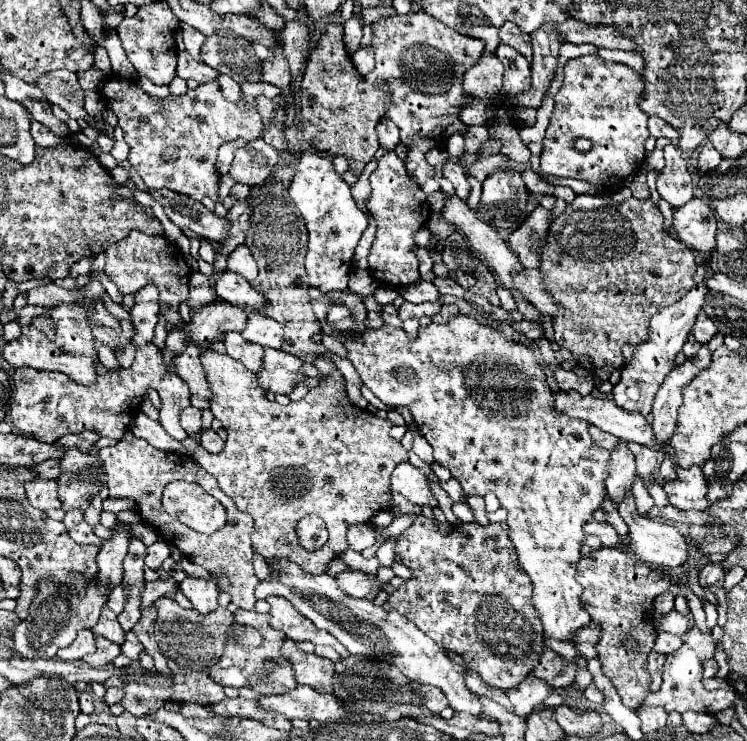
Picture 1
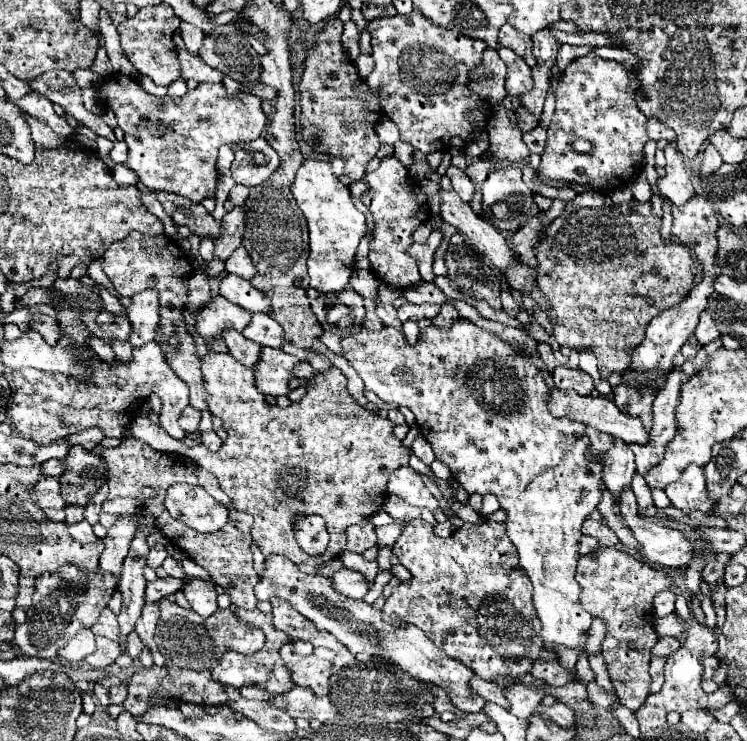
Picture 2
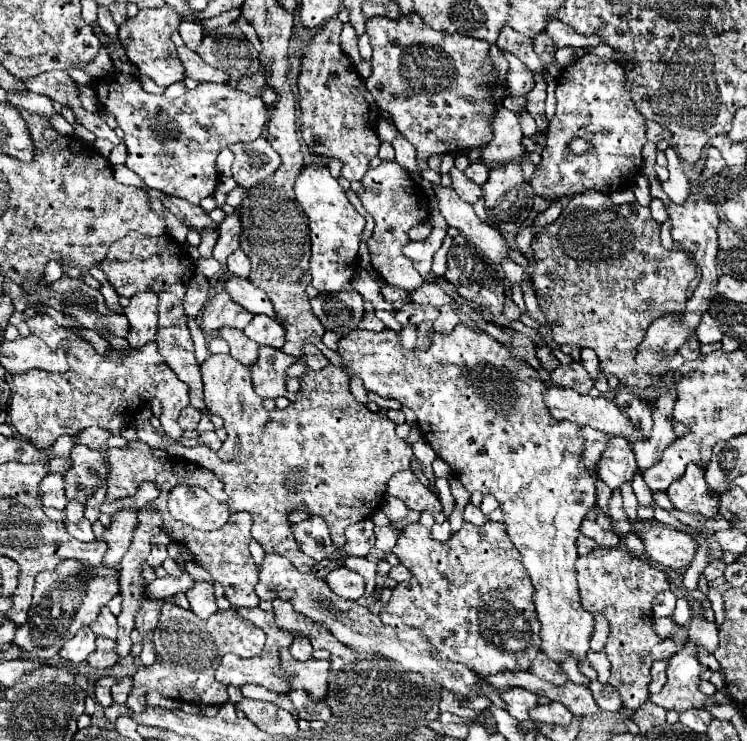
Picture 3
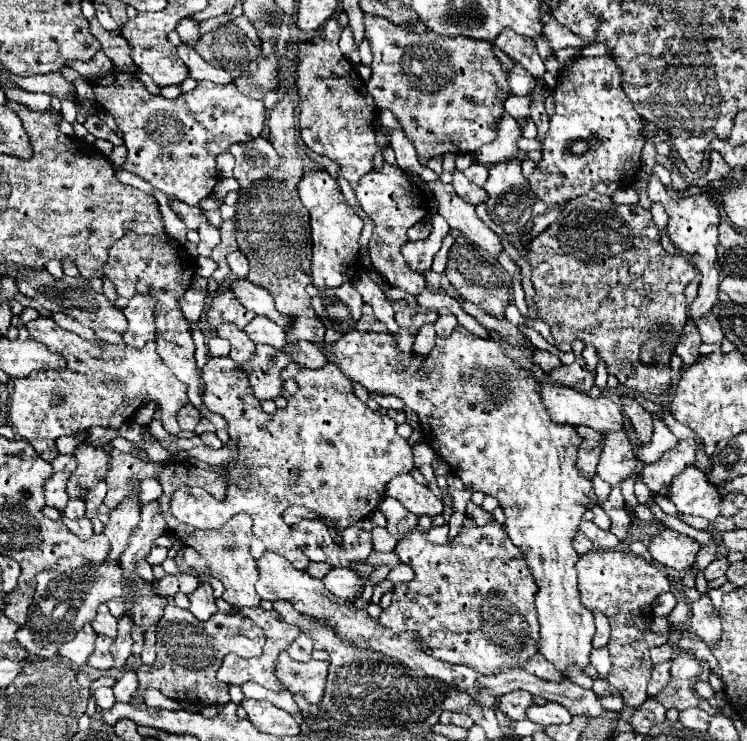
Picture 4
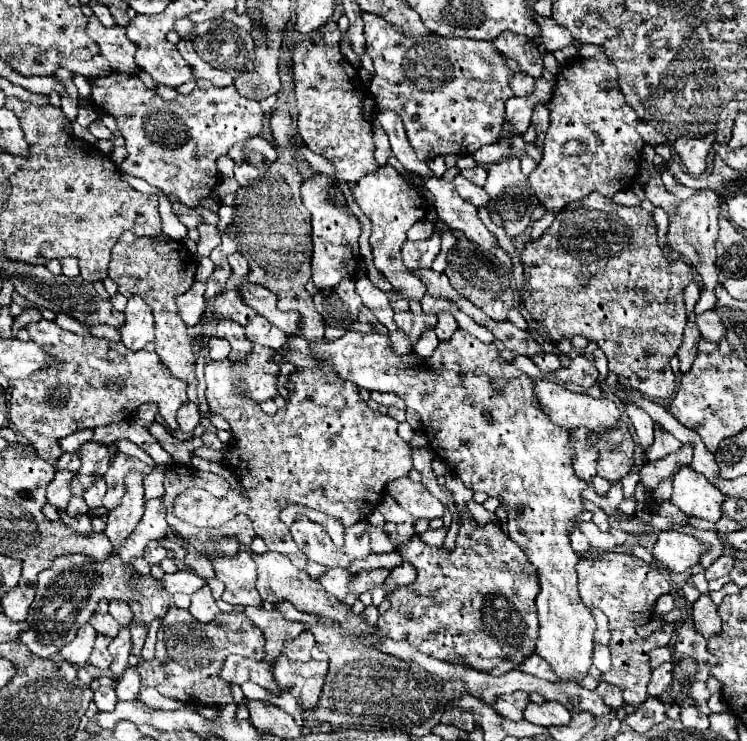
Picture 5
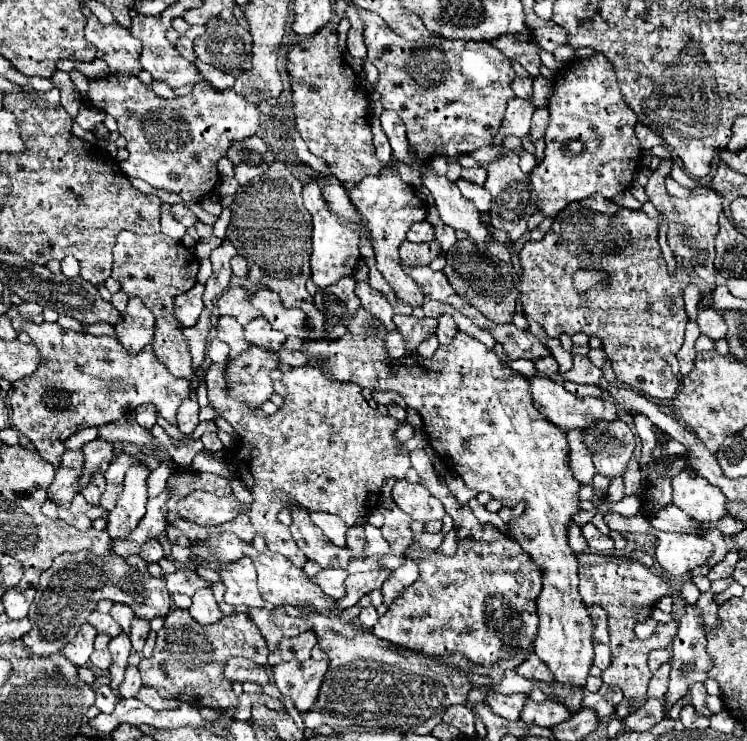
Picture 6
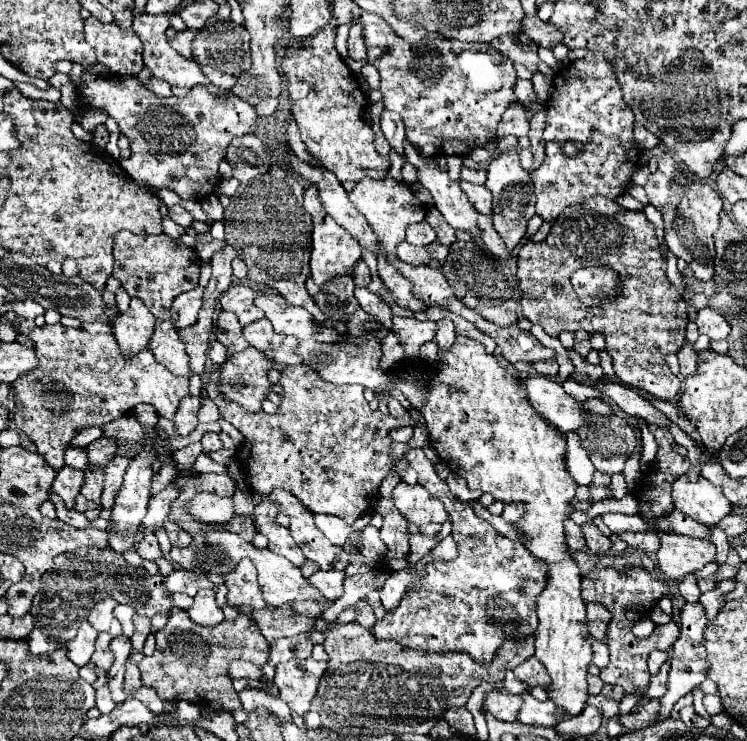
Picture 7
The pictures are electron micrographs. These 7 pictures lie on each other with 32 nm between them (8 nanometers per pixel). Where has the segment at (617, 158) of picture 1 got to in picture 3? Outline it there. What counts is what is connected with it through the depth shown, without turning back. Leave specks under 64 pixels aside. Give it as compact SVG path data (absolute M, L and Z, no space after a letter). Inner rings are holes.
M594 54L582 56L572 66L564 68L562 84L556 92L556 114L550 120L550 128L546 132L546 146L542 150L542 160L531 178L531 185L537 195L542 195L543 188L550 188L558 198L568 194L584 194L588 190L598 190L604 194L612 194L618 188L624 188L624 182L630 182L638 168L642 168L642 146L646 144L646 126L644 116L636 110L630 94L624 88L626 76L624 68L616 64L614 60L598 58ZM580 138L588 142L588 150L582 154L576 154L572 150L572 142Z

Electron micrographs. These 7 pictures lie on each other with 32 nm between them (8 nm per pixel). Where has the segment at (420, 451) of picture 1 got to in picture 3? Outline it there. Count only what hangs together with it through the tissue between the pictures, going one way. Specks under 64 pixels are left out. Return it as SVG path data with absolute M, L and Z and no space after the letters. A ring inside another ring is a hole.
M418 440L414 446L412 446L412 450L414 450L414 458L418 460L418 464L422 466L422 472L424 472L424 476L430 480L430 484L434 486L434 472L432 472L432 462L434 462L434 458L436 458L436 454L434 454L434 450L430 448L430 444L428 442L424 442L424 440Z

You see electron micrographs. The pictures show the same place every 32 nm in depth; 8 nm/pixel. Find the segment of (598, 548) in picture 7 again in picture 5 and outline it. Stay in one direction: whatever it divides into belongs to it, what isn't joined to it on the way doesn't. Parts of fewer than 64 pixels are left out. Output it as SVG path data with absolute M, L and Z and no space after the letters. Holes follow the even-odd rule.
M582 522L582 524L578 524L578 528L586 534L590 546L596 552L612 552L616 548L616 538L608 532L600 532L594 522Z

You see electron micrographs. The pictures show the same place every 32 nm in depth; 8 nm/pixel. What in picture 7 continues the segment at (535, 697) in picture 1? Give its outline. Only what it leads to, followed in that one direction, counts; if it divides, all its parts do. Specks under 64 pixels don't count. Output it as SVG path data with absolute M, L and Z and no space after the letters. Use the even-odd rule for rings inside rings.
M488 692L482 710L490 712L494 718L502 722L512 722L516 720L520 704L522 704L522 696L512 696L506 692Z

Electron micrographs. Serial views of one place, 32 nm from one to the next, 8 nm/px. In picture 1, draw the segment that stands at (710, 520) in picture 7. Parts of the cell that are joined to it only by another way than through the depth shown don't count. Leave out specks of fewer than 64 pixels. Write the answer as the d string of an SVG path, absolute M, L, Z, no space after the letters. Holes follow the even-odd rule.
M690 466L688 470L678 470L678 480L666 482L664 490L672 506L680 510L706 510L710 502L706 500L706 480L700 466Z

